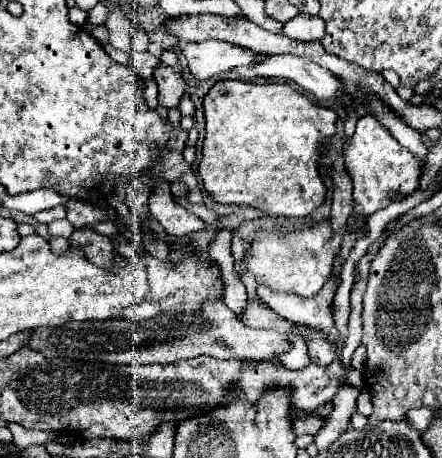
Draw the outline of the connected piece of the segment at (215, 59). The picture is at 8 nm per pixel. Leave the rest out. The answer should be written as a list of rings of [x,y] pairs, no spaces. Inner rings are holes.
[[[224,40],[190,42],[182,48],[182,54],[186,56],[188,70],[196,80],[208,80],[216,74],[252,64],[254,58],[248,48],[240,48]]]

